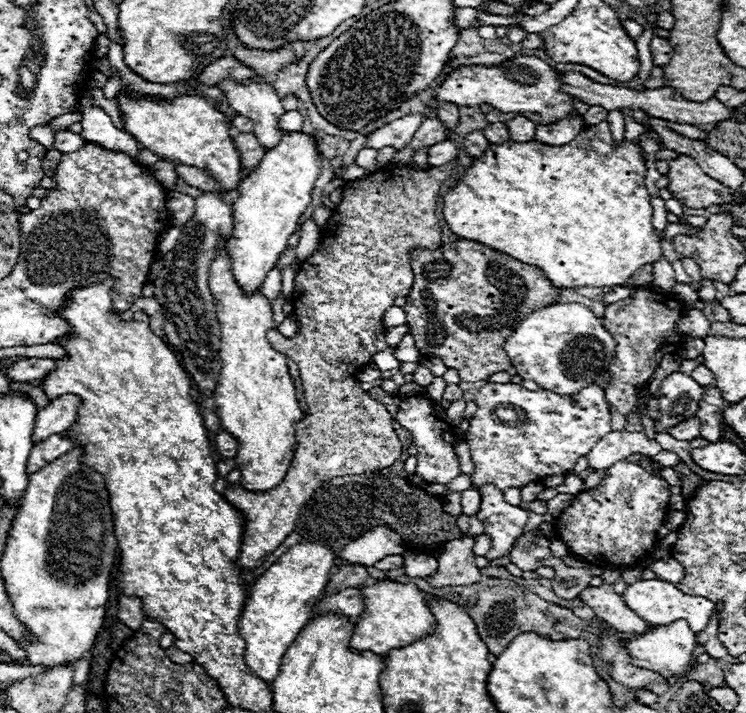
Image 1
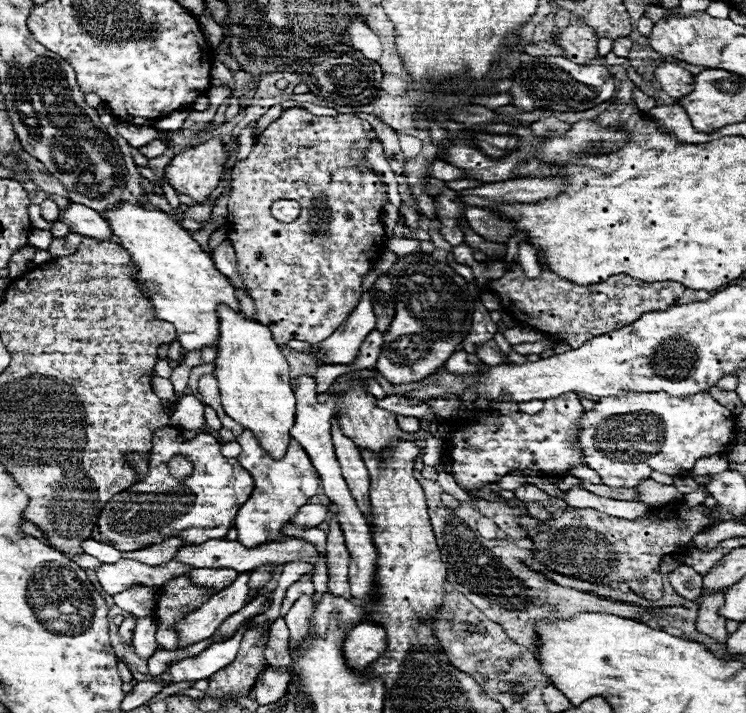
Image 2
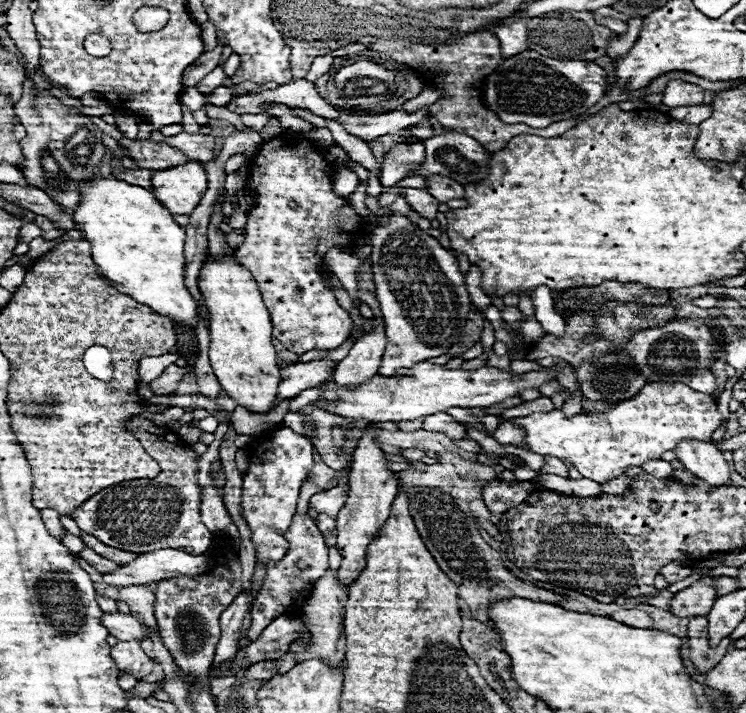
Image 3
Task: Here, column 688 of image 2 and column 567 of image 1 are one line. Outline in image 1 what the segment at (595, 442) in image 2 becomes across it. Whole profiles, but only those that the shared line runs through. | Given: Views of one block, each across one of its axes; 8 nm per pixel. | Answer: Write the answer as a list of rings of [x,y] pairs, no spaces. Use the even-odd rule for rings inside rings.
[[[488,382],[476,392],[474,402],[478,410],[470,418],[466,444],[476,464],[472,484],[478,488],[482,484],[496,484],[500,490],[522,488],[546,476],[566,474],[580,456],[590,452],[596,440],[612,432],[610,406],[604,390],[596,384],[572,396],[560,396],[550,390],[526,390],[512,382]]]

